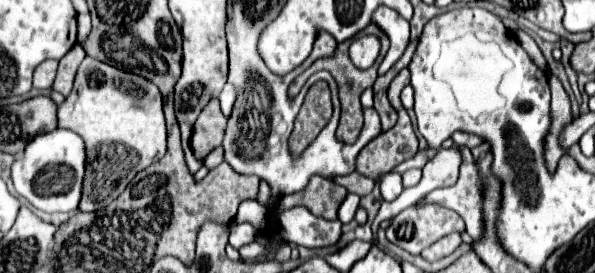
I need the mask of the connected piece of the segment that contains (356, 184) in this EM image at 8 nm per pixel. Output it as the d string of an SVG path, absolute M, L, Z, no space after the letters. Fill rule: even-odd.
M352 172L352 174L348 174L348 176L334 176L332 180L334 180L336 184L340 184L340 186L344 186L348 192L354 192L354 194L358 194L358 196L370 194L376 185L374 180L358 174L358 172Z

